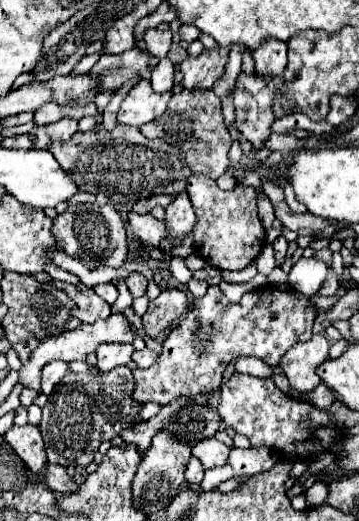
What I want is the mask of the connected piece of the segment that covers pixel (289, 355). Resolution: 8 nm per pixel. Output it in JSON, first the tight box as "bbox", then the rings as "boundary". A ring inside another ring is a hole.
{"bbox":[279,335,329,401],"boundary":[[[313,335],[309,341],[289,347],[279,361],[281,373],[289,379],[289,385],[299,391],[303,401],[307,401],[307,393],[321,383],[315,369],[327,359],[327,353],[329,341],[325,335]]]}

